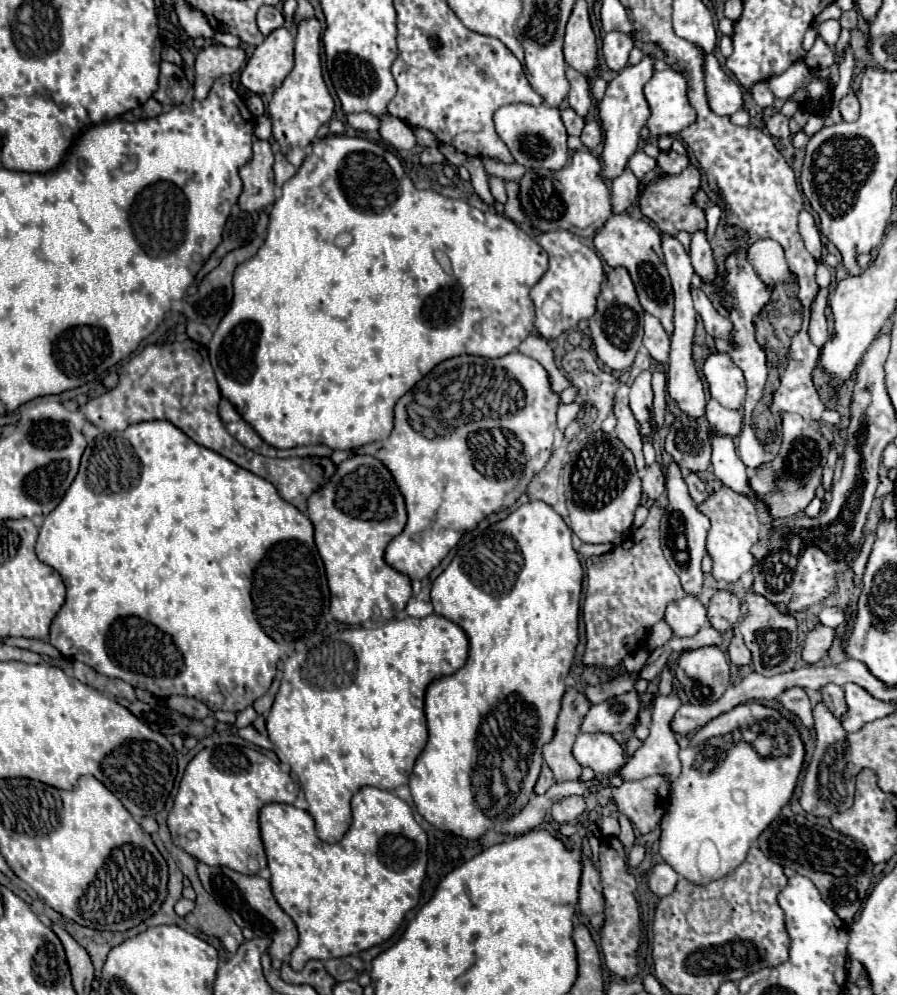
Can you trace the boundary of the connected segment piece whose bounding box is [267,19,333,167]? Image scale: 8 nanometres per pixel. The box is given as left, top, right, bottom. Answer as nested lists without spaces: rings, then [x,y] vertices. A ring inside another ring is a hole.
[[[303,19],[297,25],[297,41],[295,41],[295,67],[285,77],[281,87],[273,93],[267,112],[273,121],[273,137],[281,145],[281,153],[299,167],[303,163],[303,149],[313,141],[317,129],[329,123],[333,115],[333,99],[325,87],[321,75],[321,57],[319,57],[319,39],[321,39],[321,23],[317,19]]]

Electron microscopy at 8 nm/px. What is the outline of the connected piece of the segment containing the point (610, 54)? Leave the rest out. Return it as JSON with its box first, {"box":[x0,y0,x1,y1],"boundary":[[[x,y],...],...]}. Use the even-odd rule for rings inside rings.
{"box":[603,31,633,71],"boundary":[[[611,31],[603,37],[603,57],[611,71],[621,71],[627,67],[627,57],[633,49],[633,39],[629,35],[621,35],[619,31]]]}

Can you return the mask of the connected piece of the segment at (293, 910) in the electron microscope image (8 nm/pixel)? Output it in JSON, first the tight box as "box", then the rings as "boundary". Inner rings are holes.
{"box":[259,787,427,971],"boundary":[[[361,787],[353,799],[353,823],[337,843],[323,843],[307,811],[285,803],[269,803],[259,811],[261,839],[271,871],[271,891],[279,907],[295,921],[299,943],[291,953],[291,969],[301,971],[309,959],[357,955],[387,941],[401,925],[405,913],[419,903],[419,891],[427,865],[427,835],[417,827],[413,809],[395,793],[377,787]]]}

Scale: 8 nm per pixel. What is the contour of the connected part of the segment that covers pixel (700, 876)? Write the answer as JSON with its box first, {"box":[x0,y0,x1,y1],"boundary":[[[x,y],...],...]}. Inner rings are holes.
{"box":[659,701,805,885],"boundary":[[[757,701],[735,707],[733,711],[719,715],[705,727],[693,733],[691,745],[679,751],[683,763],[681,775],[671,781],[669,805],[661,817],[659,853],[667,865],[671,865],[681,877],[693,885],[707,885],[715,879],[729,875],[737,869],[761,831],[779,815],[781,807],[789,803],[805,749],[795,725],[789,725],[775,709],[769,709]],[[737,715],[769,715],[783,733],[789,737],[791,753],[787,757],[761,757],[749,743],[731,741]]]}

